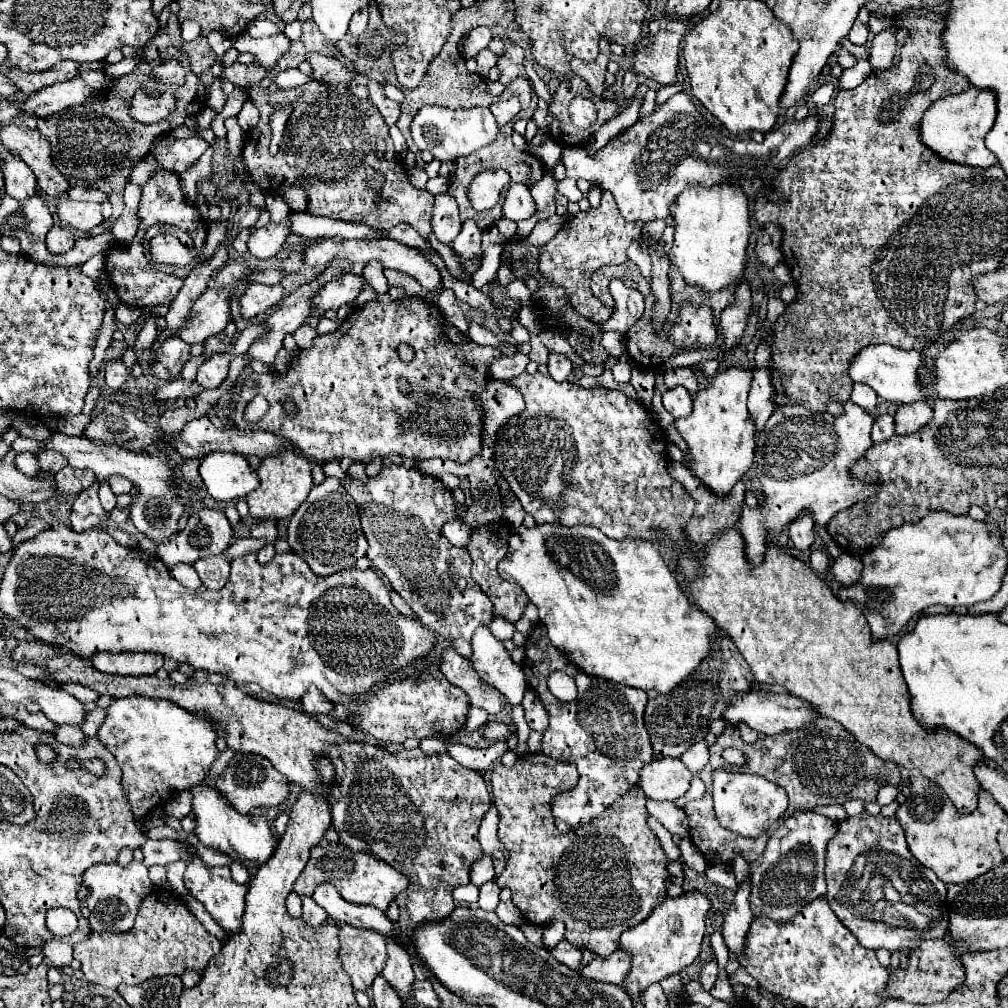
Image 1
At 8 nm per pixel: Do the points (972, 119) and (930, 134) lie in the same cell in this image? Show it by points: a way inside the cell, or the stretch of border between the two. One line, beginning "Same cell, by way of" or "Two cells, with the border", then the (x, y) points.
Same cell, by way of (951, 121)

